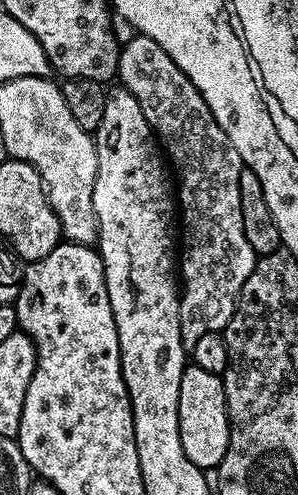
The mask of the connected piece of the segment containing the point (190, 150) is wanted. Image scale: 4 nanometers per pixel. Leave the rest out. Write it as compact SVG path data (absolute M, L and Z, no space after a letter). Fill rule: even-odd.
M137 33L129 43L123 44L120 49L119 79L119 86L130 92L134 101L138 101L142 117L146 117L151 125L152 133L174 172L175 182L176 179L180 182L178 223L182 228L182 247L184 243L184 256L178 259L178 275L182 280L179 288L180 336L185 348L190 349L205 333L223 332L234 313L242 285L246 285L246 277L250 277L258 258L254 249L250 249L250 241L246 241L246 232L242 229L242 197L238 197L242 170L240 154L238 149L234 149L230 137L226 137L222 125L214 121L214 113L210 113L206 101L202 101L202 93L194 89L190 77L186 77L186 73L174 65L170 53L166 53L158 41Z

